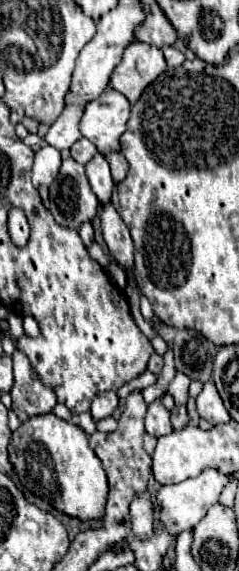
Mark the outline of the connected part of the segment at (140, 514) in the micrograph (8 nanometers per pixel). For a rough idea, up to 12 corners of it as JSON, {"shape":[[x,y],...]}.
{"shape":[[149,493],[131,503],[133,533],[145,541],[153,535],[153,507]]}

